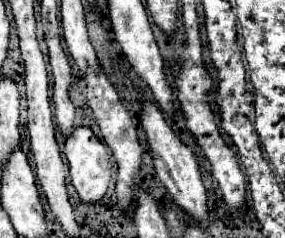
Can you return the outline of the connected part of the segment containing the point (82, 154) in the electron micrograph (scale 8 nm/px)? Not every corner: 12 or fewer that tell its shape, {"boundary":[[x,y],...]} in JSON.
{"boundary":[[88,125],[74,127],[64,155],[70,181],[88,203],[100,201],[114,167]]}

